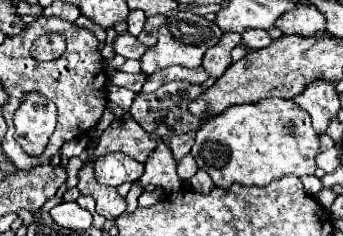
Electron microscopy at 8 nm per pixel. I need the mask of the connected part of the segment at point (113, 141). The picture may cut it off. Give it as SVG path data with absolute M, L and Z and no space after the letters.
M119 117L119 119L113 119L113 123L103 131L93 155L121 151L137 161L145 161L153 145L157 145L157 141L151 139L133 119Z

